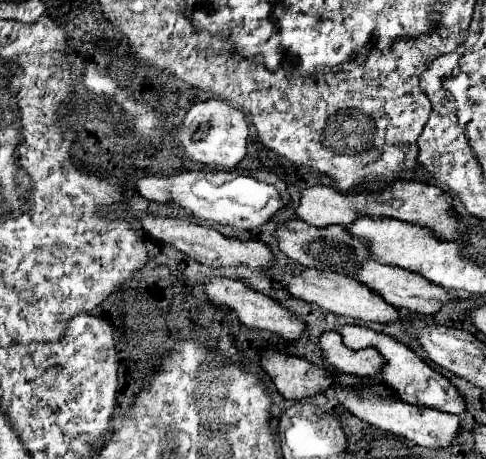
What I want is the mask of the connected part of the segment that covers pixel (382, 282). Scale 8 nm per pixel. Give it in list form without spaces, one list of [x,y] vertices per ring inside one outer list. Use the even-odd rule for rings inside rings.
[[[368,260],[362,264],[358,276],[356,276],[362,284],[370,286],[374,292],[378,292],[388,304],[392,304],[398,310],[410,310],[410,312],[418,312],[418,314],[438,314],[442,310],[442,306],[456,302],[458,296],[452,296],[448,290],[444,290],[442,286],[430,284],[424,276],[418,276],[418,272],[410,272],[410,270],[402,270],[398,266],[384,266],[376,260]]]

